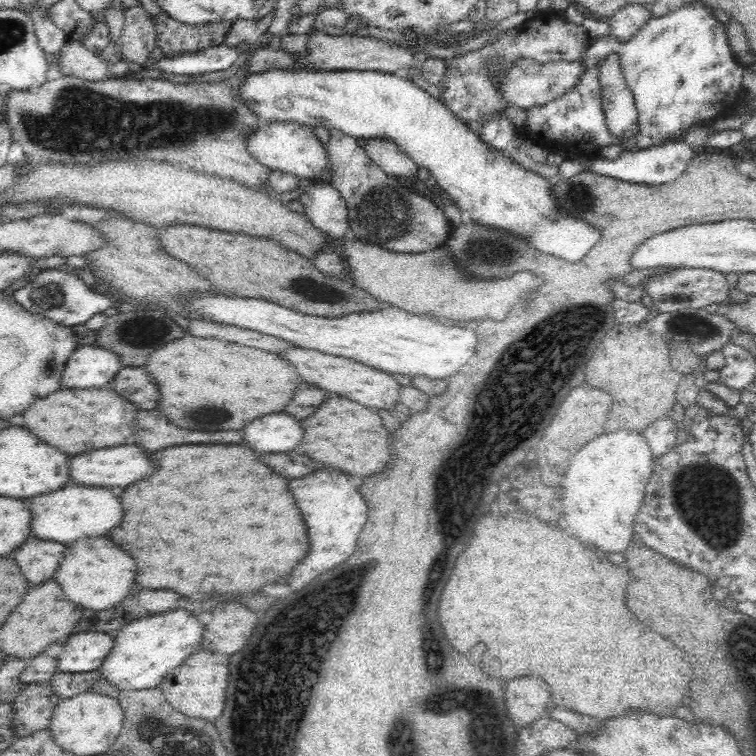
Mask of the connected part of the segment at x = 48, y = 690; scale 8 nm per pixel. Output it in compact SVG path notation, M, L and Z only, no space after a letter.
M49 681L21 690L14 699L14 716L11 720L14 736L20 738L32 733L44 733L50 726L54 707L60 701Z

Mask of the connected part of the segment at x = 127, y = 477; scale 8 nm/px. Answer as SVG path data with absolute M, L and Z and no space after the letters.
M114 446L104 450L92 450L84 454L76 454L70 464L69 480L80 486L106 486L106 488L126 488L132 482L148 476L154 472L154 466L144 456L144 452L138 446Z

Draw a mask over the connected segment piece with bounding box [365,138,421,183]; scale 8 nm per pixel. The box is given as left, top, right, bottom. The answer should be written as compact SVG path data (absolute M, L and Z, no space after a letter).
M368 139L365 151L386 174L402 181L411 183L417 176L417 170L421 170L409 155L388 139Z

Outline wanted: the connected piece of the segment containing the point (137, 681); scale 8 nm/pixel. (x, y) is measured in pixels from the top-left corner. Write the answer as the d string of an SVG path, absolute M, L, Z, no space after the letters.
M182 608L146 620L132 620L124 624L114 638L114 648L110 649L99 668L101 678L120 691L157 688L164 682L166 674L198 650L202 632L202 624Z

